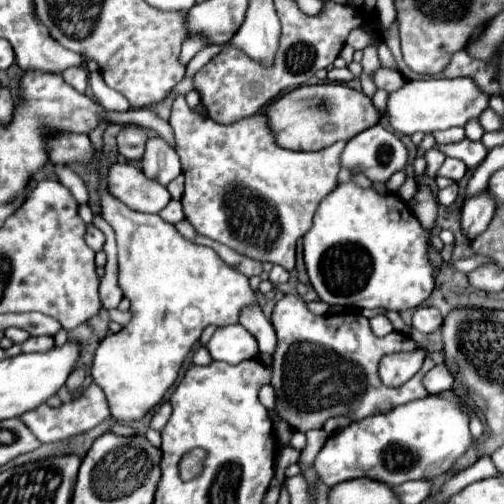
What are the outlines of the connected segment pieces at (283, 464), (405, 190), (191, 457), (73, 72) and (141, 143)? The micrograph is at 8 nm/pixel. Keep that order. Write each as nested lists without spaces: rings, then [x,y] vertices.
[[[285,447],[285,449],[281,449],[279,457],[276,458],[275,477],[280,482],[283,482],[285,479],[285,475],[283,475],[285,469],[289,467],[289,465],[293,465],[293,455],[299,455],[299,451],[297,451],[297,449],[293,449],[293,447]]]
[[[407,177],[407,181],[401,185],[401,189],[397,191],[397,195],[403,199],[403,201],[411,201],[411,197],[417,193],[417,183],[411,179],[411,177]]]
[[[193,449],[191,453],[187,453],[187,455],[181,459],[179,469],[181,469],[181,477],[183,477],[185,481],[189,481],[191,477],[199,475],[201,465],[203,465],[203,457],[205,457],[205,453],[203,453],[201,449]]]
[[[69,67],[63,71],[63,77],[77,91],[85,91],[87,87],[87,69],[85,67]]]
[[[125,125],[117,135],[117,149],[127,161],[139,161],[145,151],[147,133],[137,125]]]

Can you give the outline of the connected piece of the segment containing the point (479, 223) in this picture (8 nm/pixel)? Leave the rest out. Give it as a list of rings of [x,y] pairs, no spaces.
[[[485,191],[463,203],[461,231],[467,237],[467,243],[475,241],[489,227],[493,215],[495,215],[493,199],[489,199],[489,195],[485,195]]]

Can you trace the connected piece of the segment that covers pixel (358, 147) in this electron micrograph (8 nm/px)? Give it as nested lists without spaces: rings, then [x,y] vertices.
[[[377,123],[369,129],[361,131],[359,135],[355,135],[347,143],[345,151],[341,153],[341,167],[349,169],[349,171],[359,169],[371,183],[387,183],[393,173],[405,171],[405,167],[407,167],[407,149],[393,131],[387,131]]]

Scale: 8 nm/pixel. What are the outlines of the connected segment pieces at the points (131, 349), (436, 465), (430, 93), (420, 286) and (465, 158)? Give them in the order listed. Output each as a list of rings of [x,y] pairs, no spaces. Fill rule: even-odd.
[[[99,151],[97,173],[99,173],[99,201],[101,201],[101,217],[113,227],[117,235],[119,247],[119,287],[123,297],[131,301],[131,321],[119,331],[109,333],[97,347],[91,377],[103,389],[111,417],[119,423],[131,423],[143,419],[155,405],[161,403],[165,393],[173,387],[179,369],[191,351],[191,347],[199,341],[203,329],[207,325],[225,327],[239,323],[239,315],[245,307],[257,305],[257,295],[249,287],[249,279],[237,273],[233,267],[223,263],[219,255],[195,243],[183,239],[173,225],[165,223],[159,215],[145,215],[131,211],[125,203],[113,197],[107,189],[109,169],[117,163],[117,151]]]
[[[427,395],[427,399],[405,403],[383,415],[365,417],[331,435],[313,465],[327,487],[357,477],[369,477],[395,487],[405,481],[443,475],[471,443],[469,417],[455,403],[439,399],[437,395]]]
[[[467,77],[461,79],[421,79],[421,81],[407,81],[405,87],[399,91],[389,93],[385,117],[393,131],[403,135],[413,135],[415,131],[421,133],[435,133],[449,127],[463,127],[469,119],[479,117],[481,111],[489,105],[489,95],[483,93],[475,83]]]
[[[339,183],[331,195],[327,195],[321,205],[317,207],[315,211],[315,217],[313,217],[313,227],[305,233],[303,237],[303,247],[305,247],[305,267],[307,267],[307,275],[309,275],[309,281],[313,285],[313,289],[317,291],[319,299],[329,303],[329,305],[339,305],[339,307],[359,307],[359,309],[373,309],[373,307],[385,307],[389,311],[405,311],[405,309],[411,309],[411,307],[417,307],[421,305],[433,291],[433,285],[435,285],[435,269],[433,263],[429,260],[429,231],[417,221],[417,217],[411,213],[407,213],[407,205],[397,199],[397,195],[393,193],[387,193],[387,195],[377,195],[373,189],[361,189],[357,187],[355,183]]]
[[[461,141],[461,143],[451,143],[449,147],[439,147],[447,157],[457,157],[461,159],[469,169],[475,169],[489,153],[489,149],[481,141]]]

